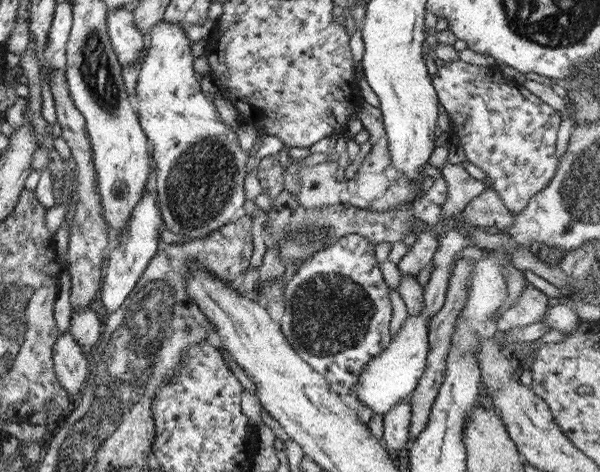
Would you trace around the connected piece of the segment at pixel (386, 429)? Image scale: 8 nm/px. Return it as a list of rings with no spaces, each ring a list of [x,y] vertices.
[[[402,400],[394,404],[382,416],[383,438],[386,448],[399,452],[405,447],[408,440],[407,431],[409,431],[409,417],[411,417],[411,407],[407,400]]]

